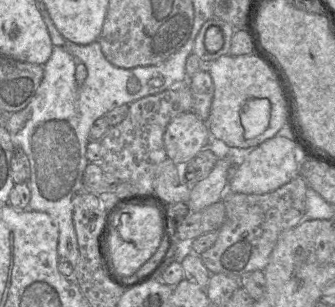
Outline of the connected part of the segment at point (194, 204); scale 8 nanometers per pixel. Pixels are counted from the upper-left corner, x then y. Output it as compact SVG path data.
M232 156L219 158L205 178L191 185L187 202L190 211L202 210L223 199L228 190L227 171L232 162Z

